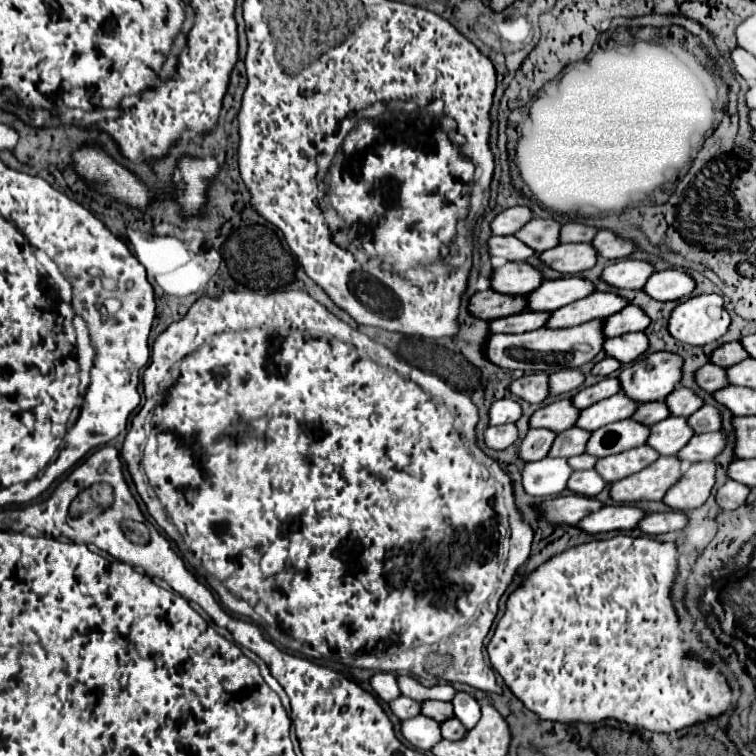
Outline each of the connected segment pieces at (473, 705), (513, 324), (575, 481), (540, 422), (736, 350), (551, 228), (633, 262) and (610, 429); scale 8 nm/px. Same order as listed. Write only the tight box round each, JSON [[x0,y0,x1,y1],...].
[[453,691,481,729],[491,313,551,333],[567,469,605,497],[531,399,581,433],[711,343,749,369],[517,219,561,253],[601,259,655,289],[587,419,649,457]]

